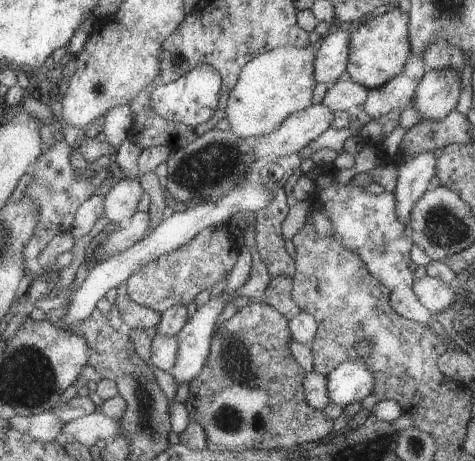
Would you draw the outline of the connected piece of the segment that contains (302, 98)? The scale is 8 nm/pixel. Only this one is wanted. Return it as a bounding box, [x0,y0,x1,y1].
[224,45,317,139]

